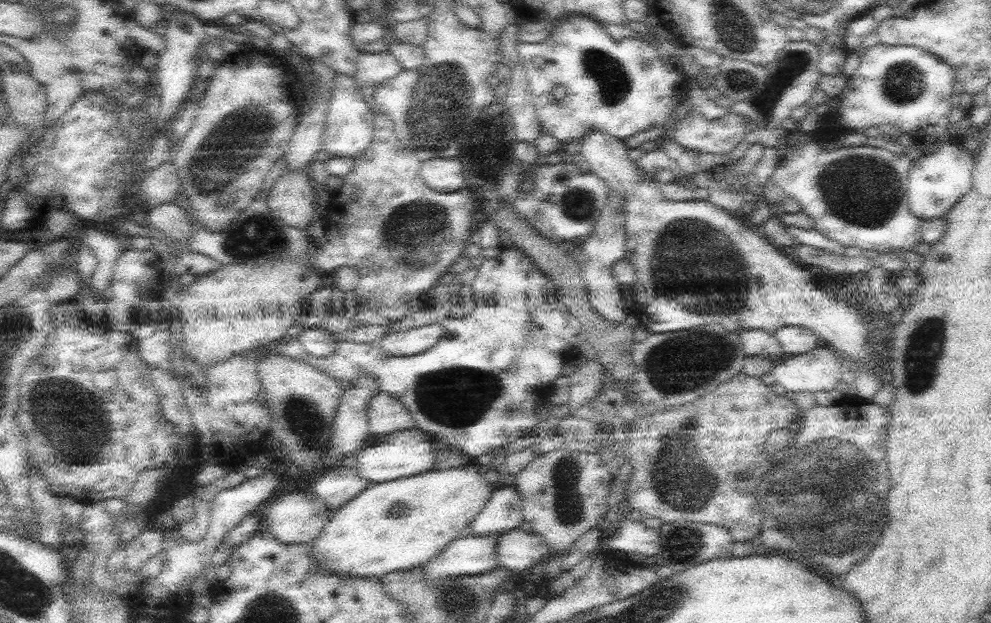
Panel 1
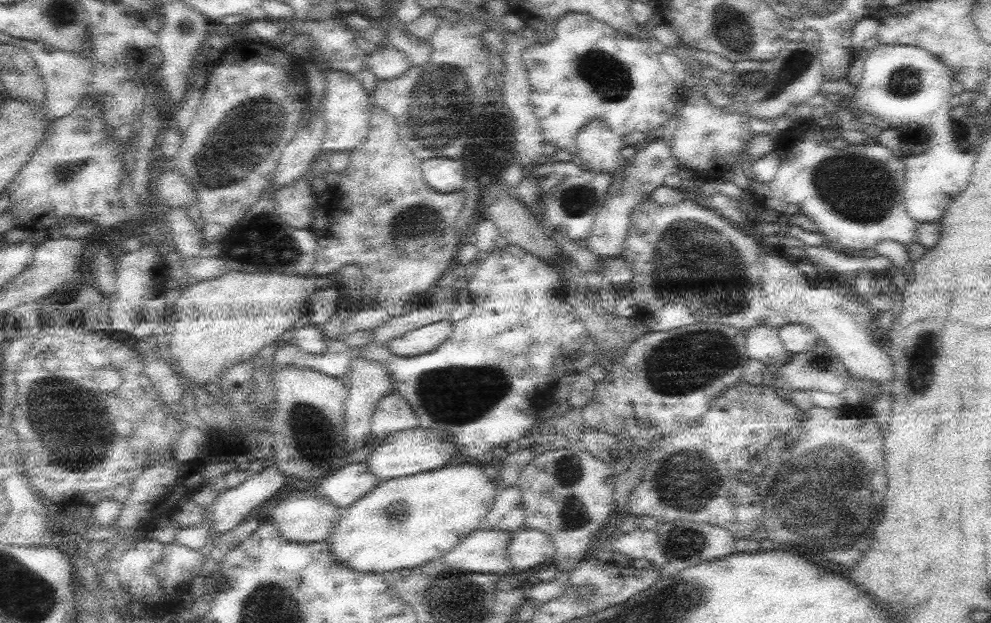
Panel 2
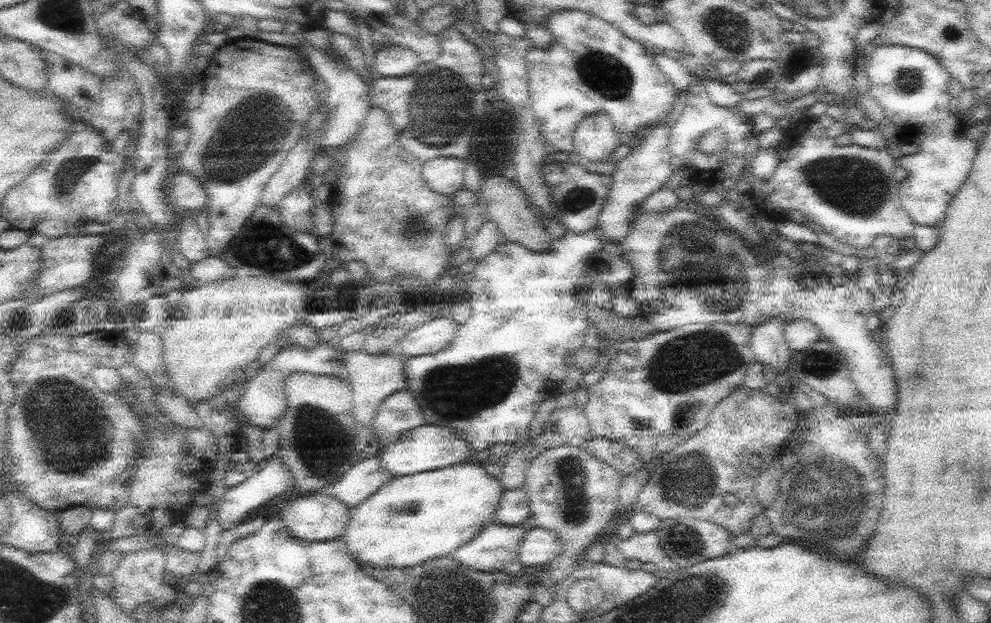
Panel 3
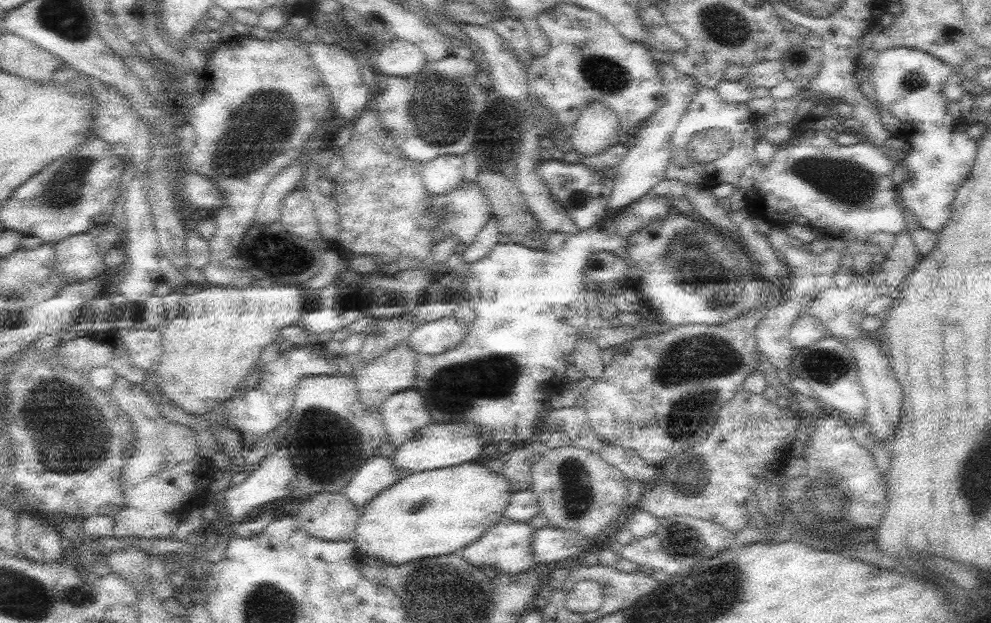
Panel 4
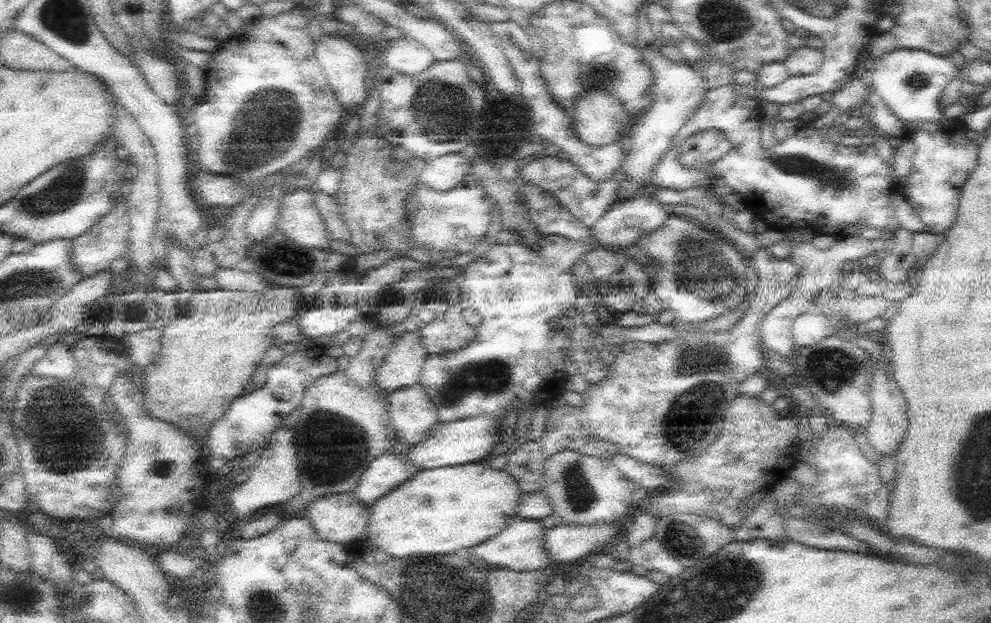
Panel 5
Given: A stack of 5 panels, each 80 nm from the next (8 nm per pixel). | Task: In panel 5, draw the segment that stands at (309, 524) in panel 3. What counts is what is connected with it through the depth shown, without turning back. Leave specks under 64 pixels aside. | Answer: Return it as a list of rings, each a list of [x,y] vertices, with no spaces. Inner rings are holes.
[[[352,492],[332,494],[312,502],[305,517],[322,538],[346,545],[367,534],[370,507]]]

